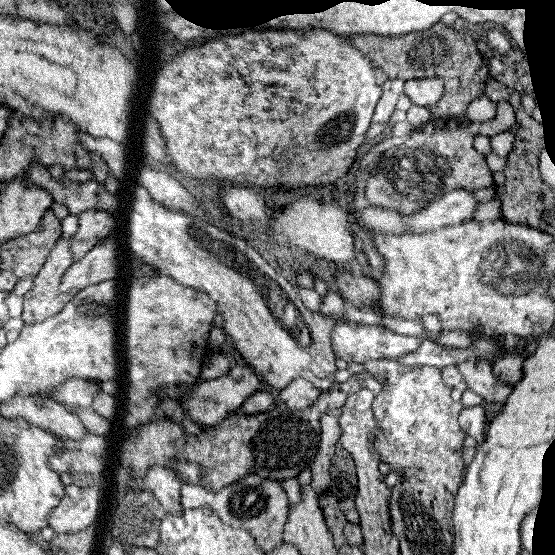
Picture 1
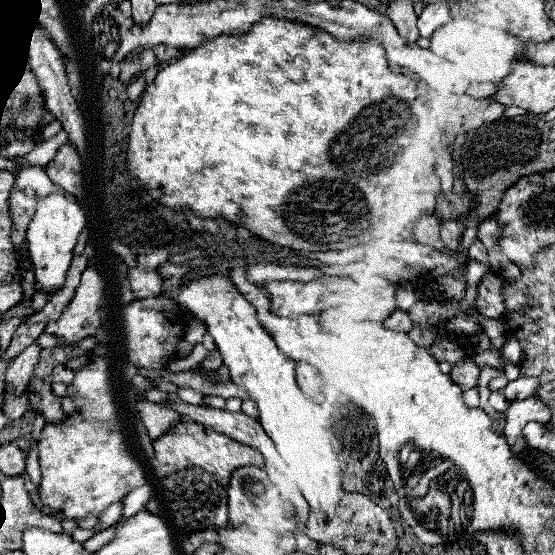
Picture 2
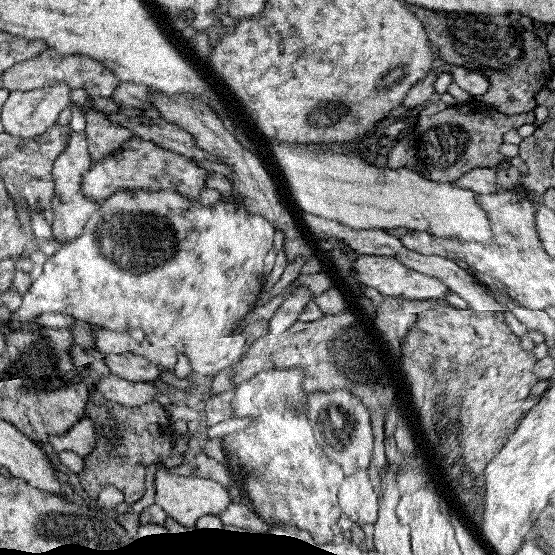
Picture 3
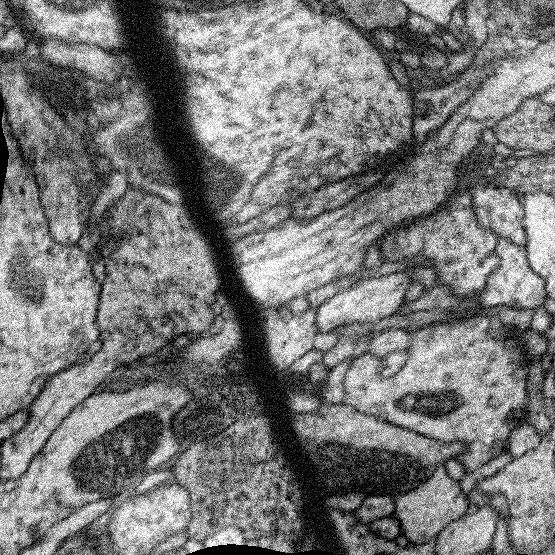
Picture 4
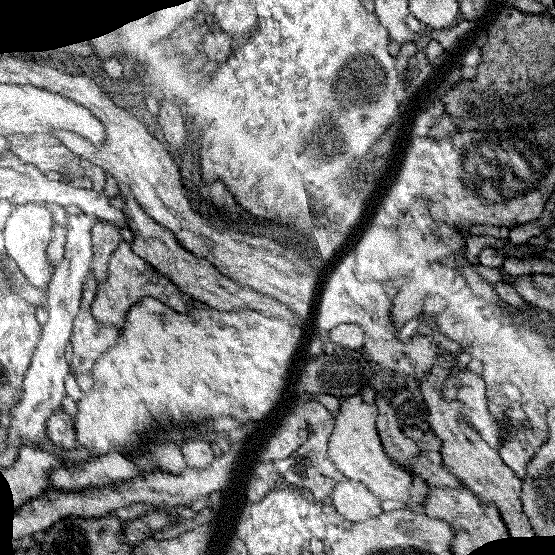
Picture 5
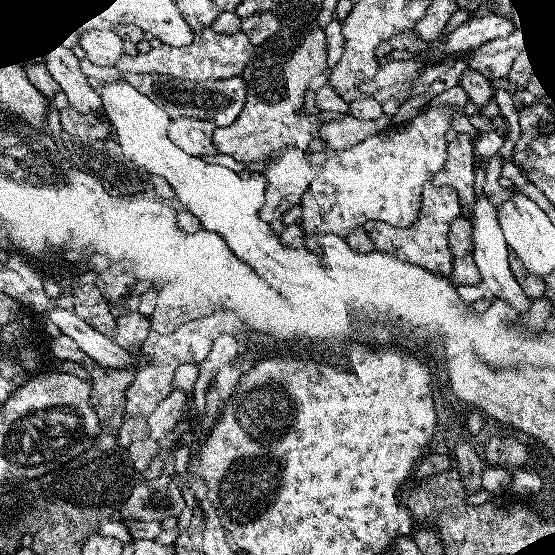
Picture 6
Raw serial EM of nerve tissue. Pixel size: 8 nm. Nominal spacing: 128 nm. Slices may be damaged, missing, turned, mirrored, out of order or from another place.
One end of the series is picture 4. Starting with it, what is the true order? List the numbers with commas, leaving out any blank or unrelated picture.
4, 2, 6, 5, 1, 3

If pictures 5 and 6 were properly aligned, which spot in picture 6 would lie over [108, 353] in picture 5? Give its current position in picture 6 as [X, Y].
[435, 170]

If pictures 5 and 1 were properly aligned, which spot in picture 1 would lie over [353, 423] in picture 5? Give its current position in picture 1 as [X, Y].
[291, 493]

